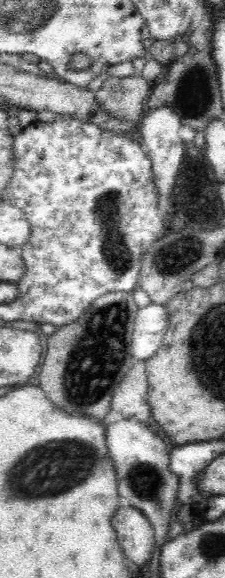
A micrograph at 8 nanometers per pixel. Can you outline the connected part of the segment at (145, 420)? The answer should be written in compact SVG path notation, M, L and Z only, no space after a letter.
M135 361L114 391L110 408L119 412L123 419L134 417L143 427L163 436L159 425L155 423L155 418L152 417L152 408L148 402L148 389L146 362Z

